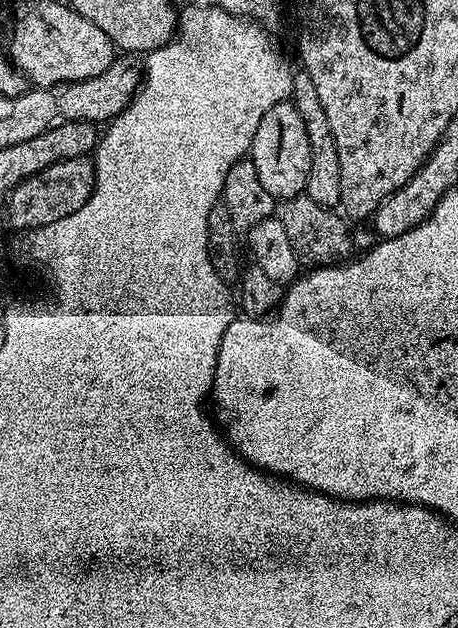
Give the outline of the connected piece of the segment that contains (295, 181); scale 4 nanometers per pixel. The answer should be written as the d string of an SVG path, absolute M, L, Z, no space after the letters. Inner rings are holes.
M294 102L273 105L273 109L261 117L261 125L257 125L257 133L253 133L249 157L253 165L257 165L261 185L265 185L265 190L276 201L286 201L306 192L311 164L309 133L305 133L305 121L301 121L301 113Z

